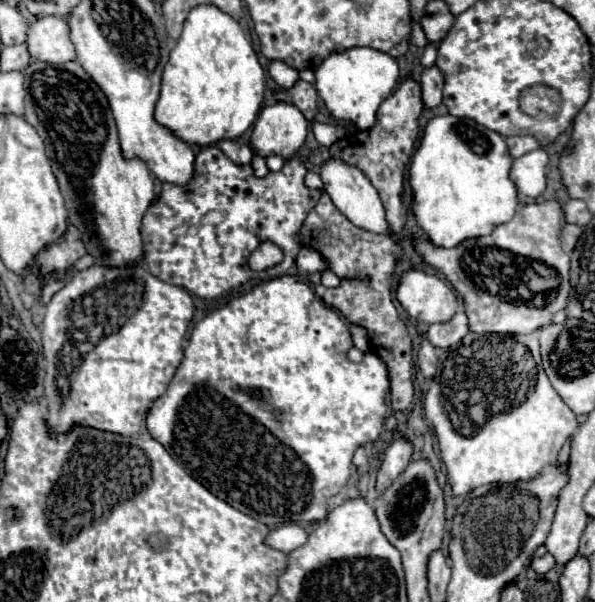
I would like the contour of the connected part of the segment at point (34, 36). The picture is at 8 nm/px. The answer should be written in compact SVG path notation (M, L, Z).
M61 16L39 18L27 30L29 54L51 66L65 64L75 58L75 46L69 36L69 22Z

